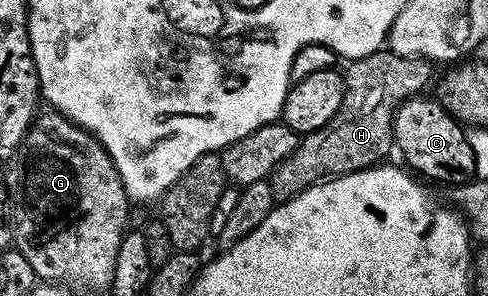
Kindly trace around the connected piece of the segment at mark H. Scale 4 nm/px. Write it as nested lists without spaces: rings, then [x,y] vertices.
[[[379,52],[367,58],[361,58],[349,68],[351,70],[345,71],[344,74],[346,95],[344,104],[340,104],[340,112],[336,112],[334,119],[324,128],[305,135],[299,141],[296,152],[291,154],[286,161],[281,162],[277,170],[270,175],[268,181],[274,193],[275,203],[290,202],[297,194],[308,192],[314,186],[321,186],[323,182],[331,182],[333,178],[343,178],[385,163],[389,159],[386,157],[390,153],[393,155],[396,150],[393,113],[400,105],[399,100],[421,95],[425,91],[422,89],[430,82],[430,70],[432,70],[431,63],[425,60],[398,58],[389,52]]]

